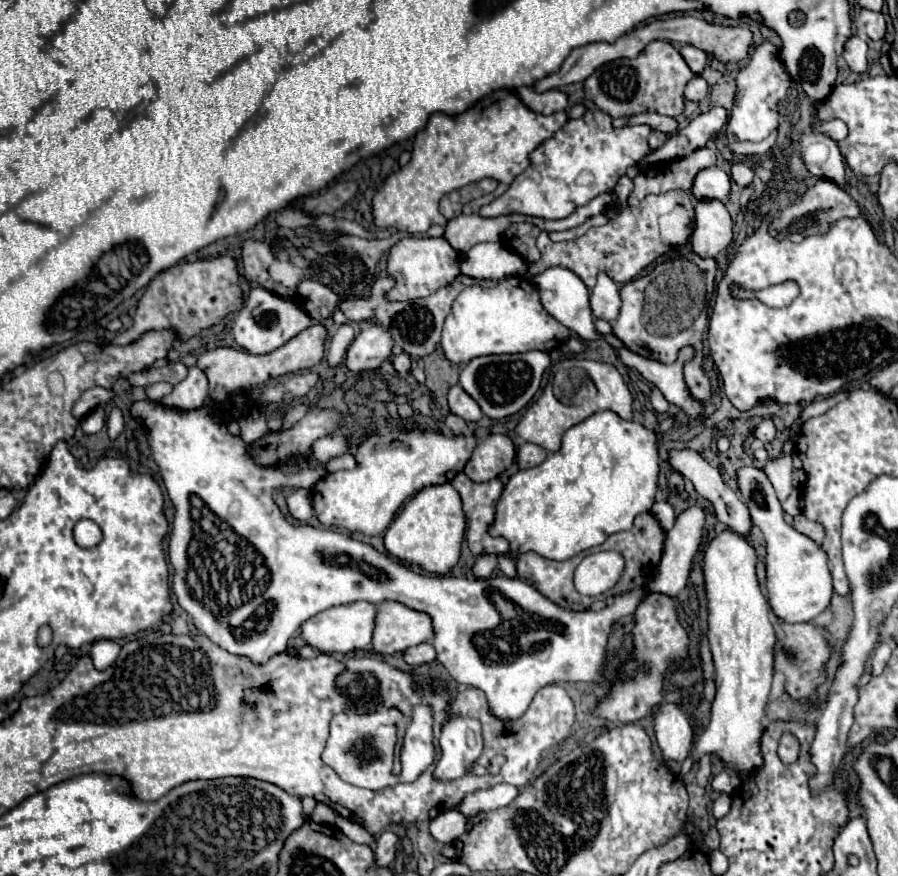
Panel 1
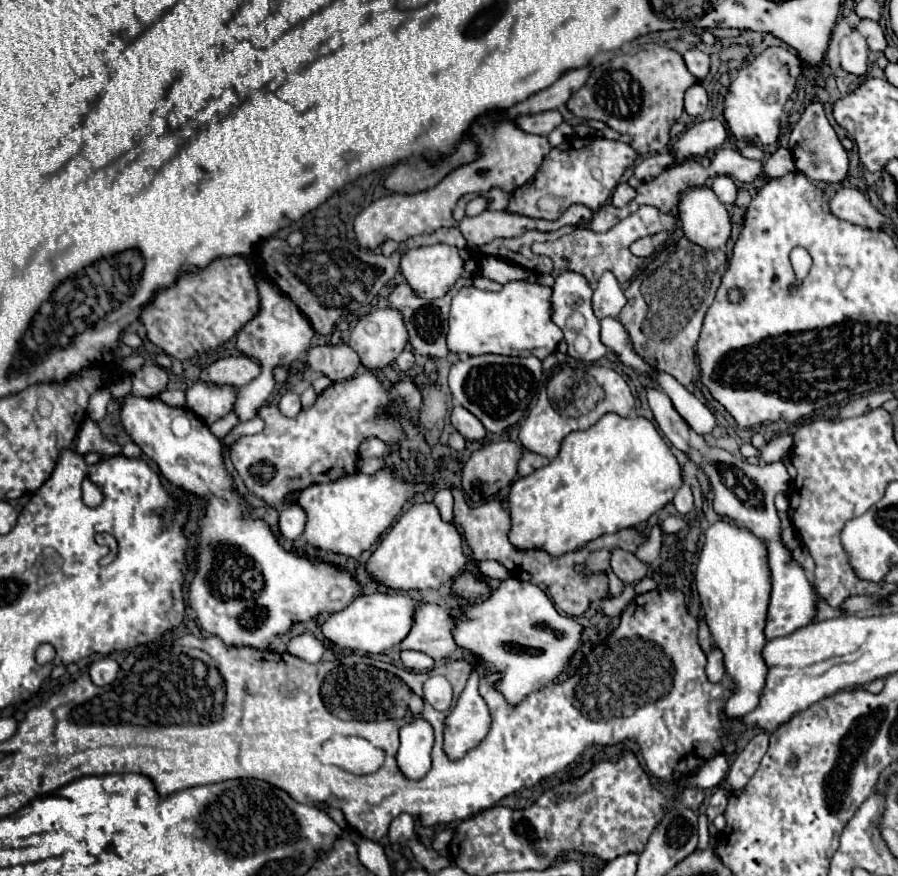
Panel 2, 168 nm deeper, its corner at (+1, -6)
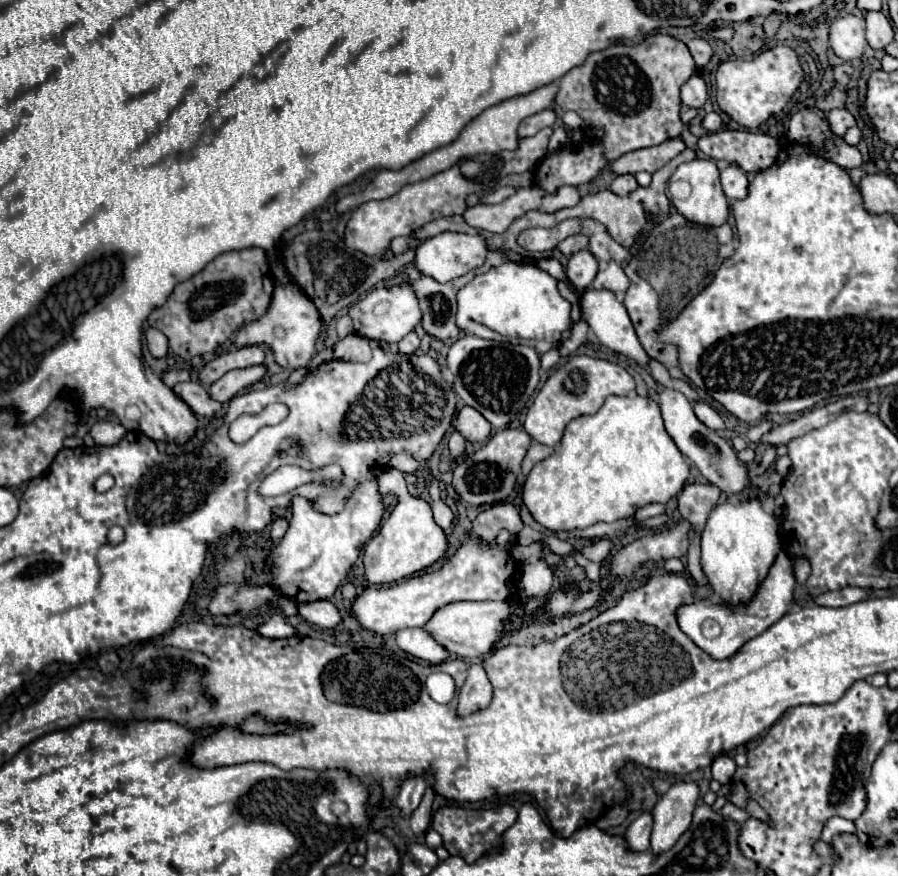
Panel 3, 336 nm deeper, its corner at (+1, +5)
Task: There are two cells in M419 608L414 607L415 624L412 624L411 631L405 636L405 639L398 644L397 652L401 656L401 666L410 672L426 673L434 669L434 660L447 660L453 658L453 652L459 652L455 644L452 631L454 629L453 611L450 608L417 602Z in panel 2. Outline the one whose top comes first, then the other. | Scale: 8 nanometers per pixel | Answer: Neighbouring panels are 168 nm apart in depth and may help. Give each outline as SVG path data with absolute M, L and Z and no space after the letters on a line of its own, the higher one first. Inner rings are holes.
M417 602L419 608L414 607L415 624L412 624L411 631L405 636L405 639L398 644L397 652L403 650L416 650L428 654L435 660L447 660L453 658L453 652L459 652L457 644L455 644L452 631L454 629L453 611L450 608L438 606L435 604L427 604Z
M403 650L398 652L401 656L401 666L410 672L426 673L434 669L434 660L428 654L416 650Z

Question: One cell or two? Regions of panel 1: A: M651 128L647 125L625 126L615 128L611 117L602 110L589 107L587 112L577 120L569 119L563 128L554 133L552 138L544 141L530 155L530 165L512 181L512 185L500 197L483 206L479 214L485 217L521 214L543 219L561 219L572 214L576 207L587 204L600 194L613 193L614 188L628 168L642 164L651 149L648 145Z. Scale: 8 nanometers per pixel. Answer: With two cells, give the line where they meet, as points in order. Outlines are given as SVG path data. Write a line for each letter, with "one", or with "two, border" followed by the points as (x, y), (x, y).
A: one

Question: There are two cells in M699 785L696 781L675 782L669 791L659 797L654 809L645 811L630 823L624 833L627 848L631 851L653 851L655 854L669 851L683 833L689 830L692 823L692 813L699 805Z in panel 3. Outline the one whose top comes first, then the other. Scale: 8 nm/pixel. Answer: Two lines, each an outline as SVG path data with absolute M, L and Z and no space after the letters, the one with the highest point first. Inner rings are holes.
M696 781L675 782L669 791L659 797L652 810L654 822L650 851L655 854L669 851L689 830L692 813L701 801L699 789Z
M645 811L630 823L624 833L627 848L631 851L650 850L650 837L654 817L652 811Z

